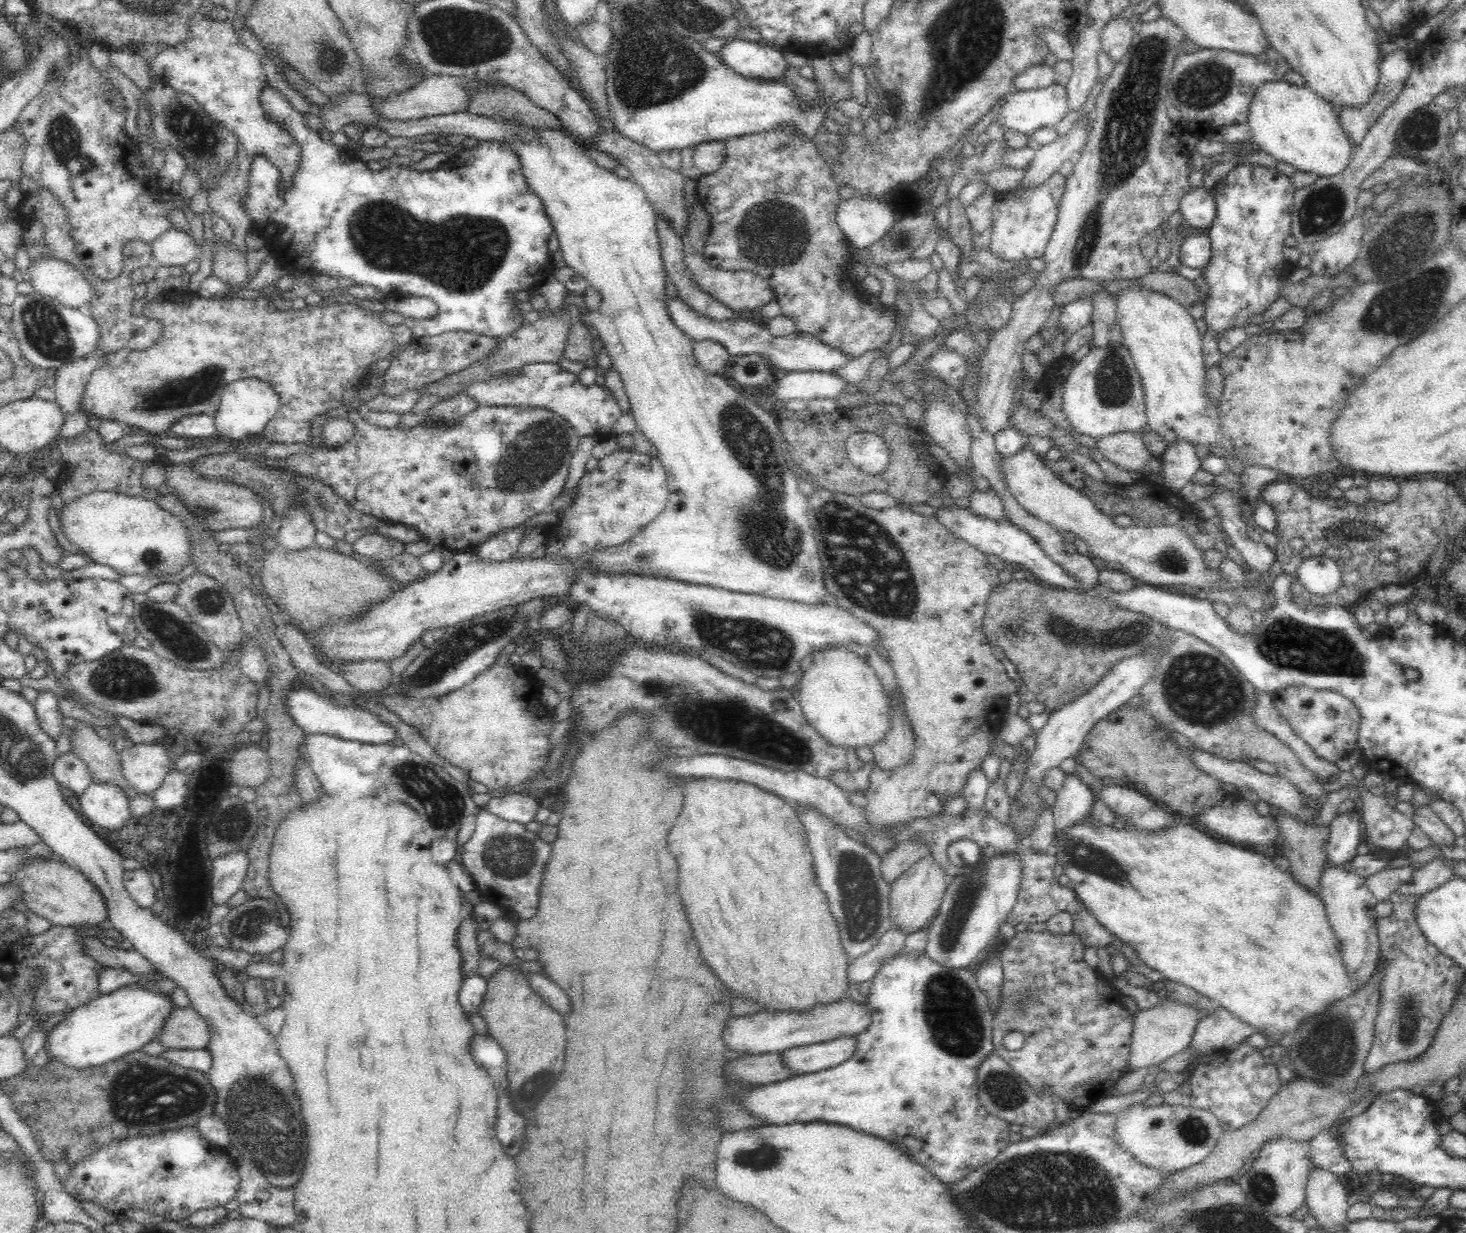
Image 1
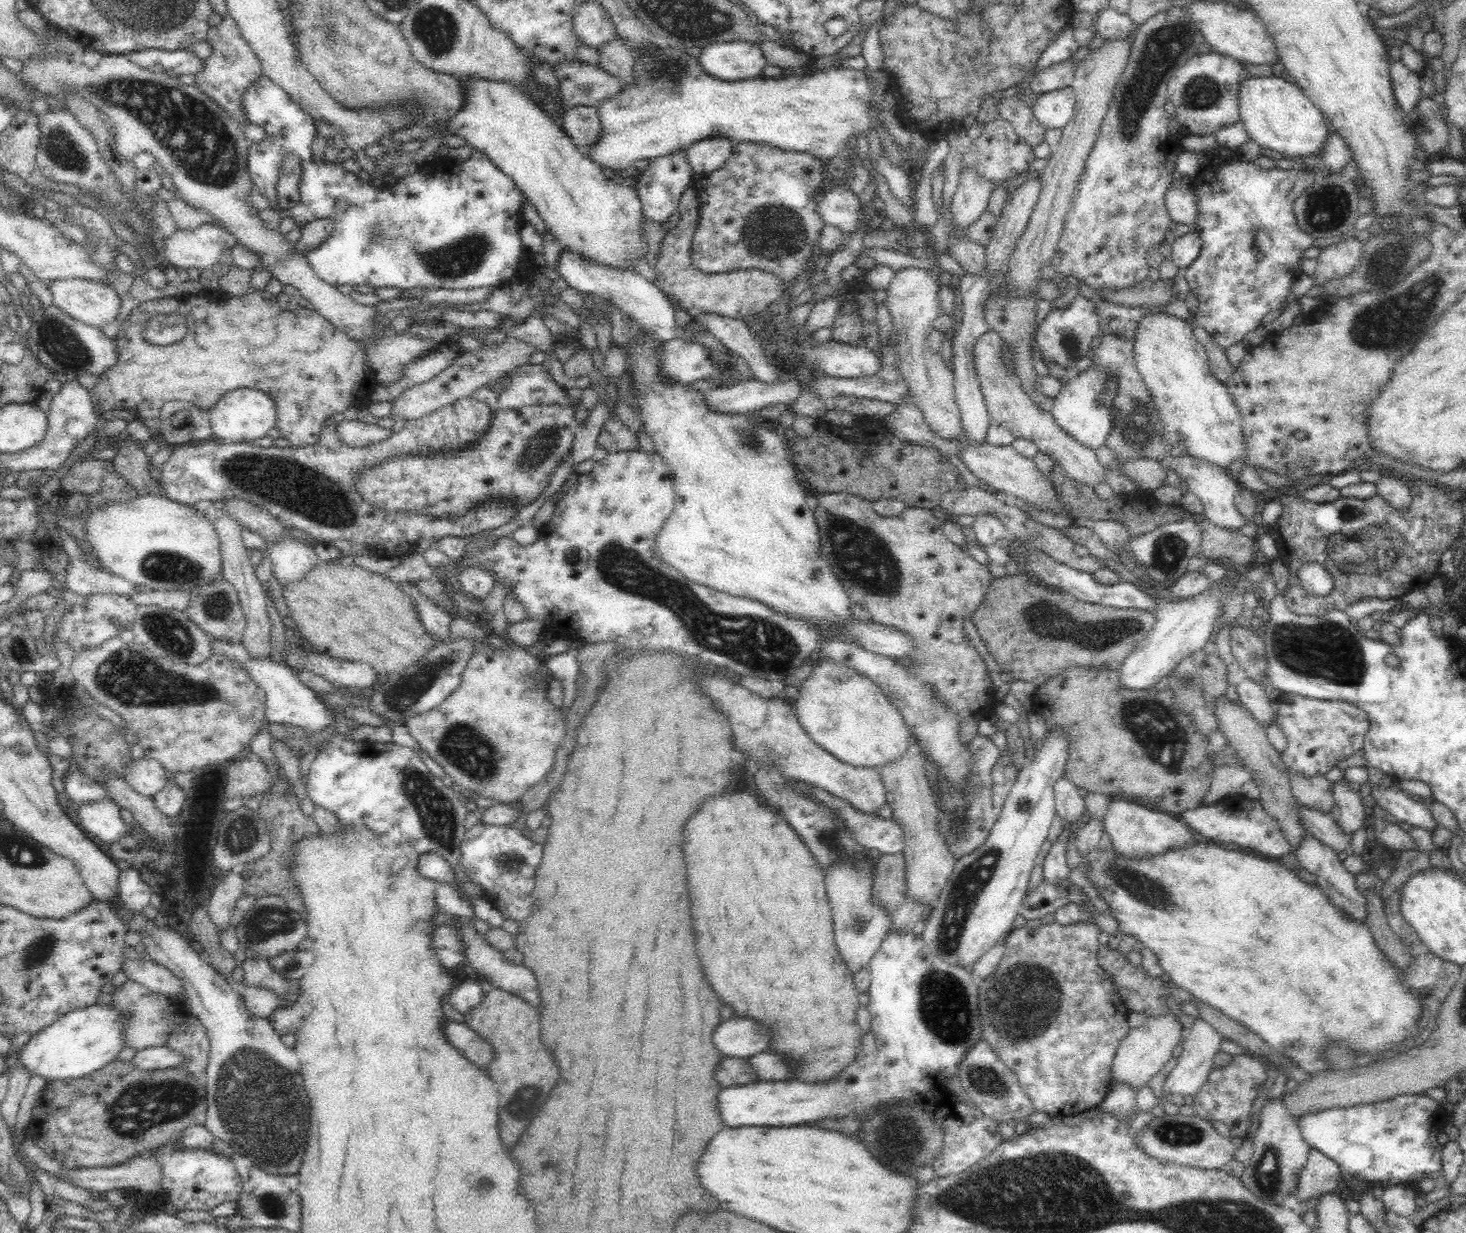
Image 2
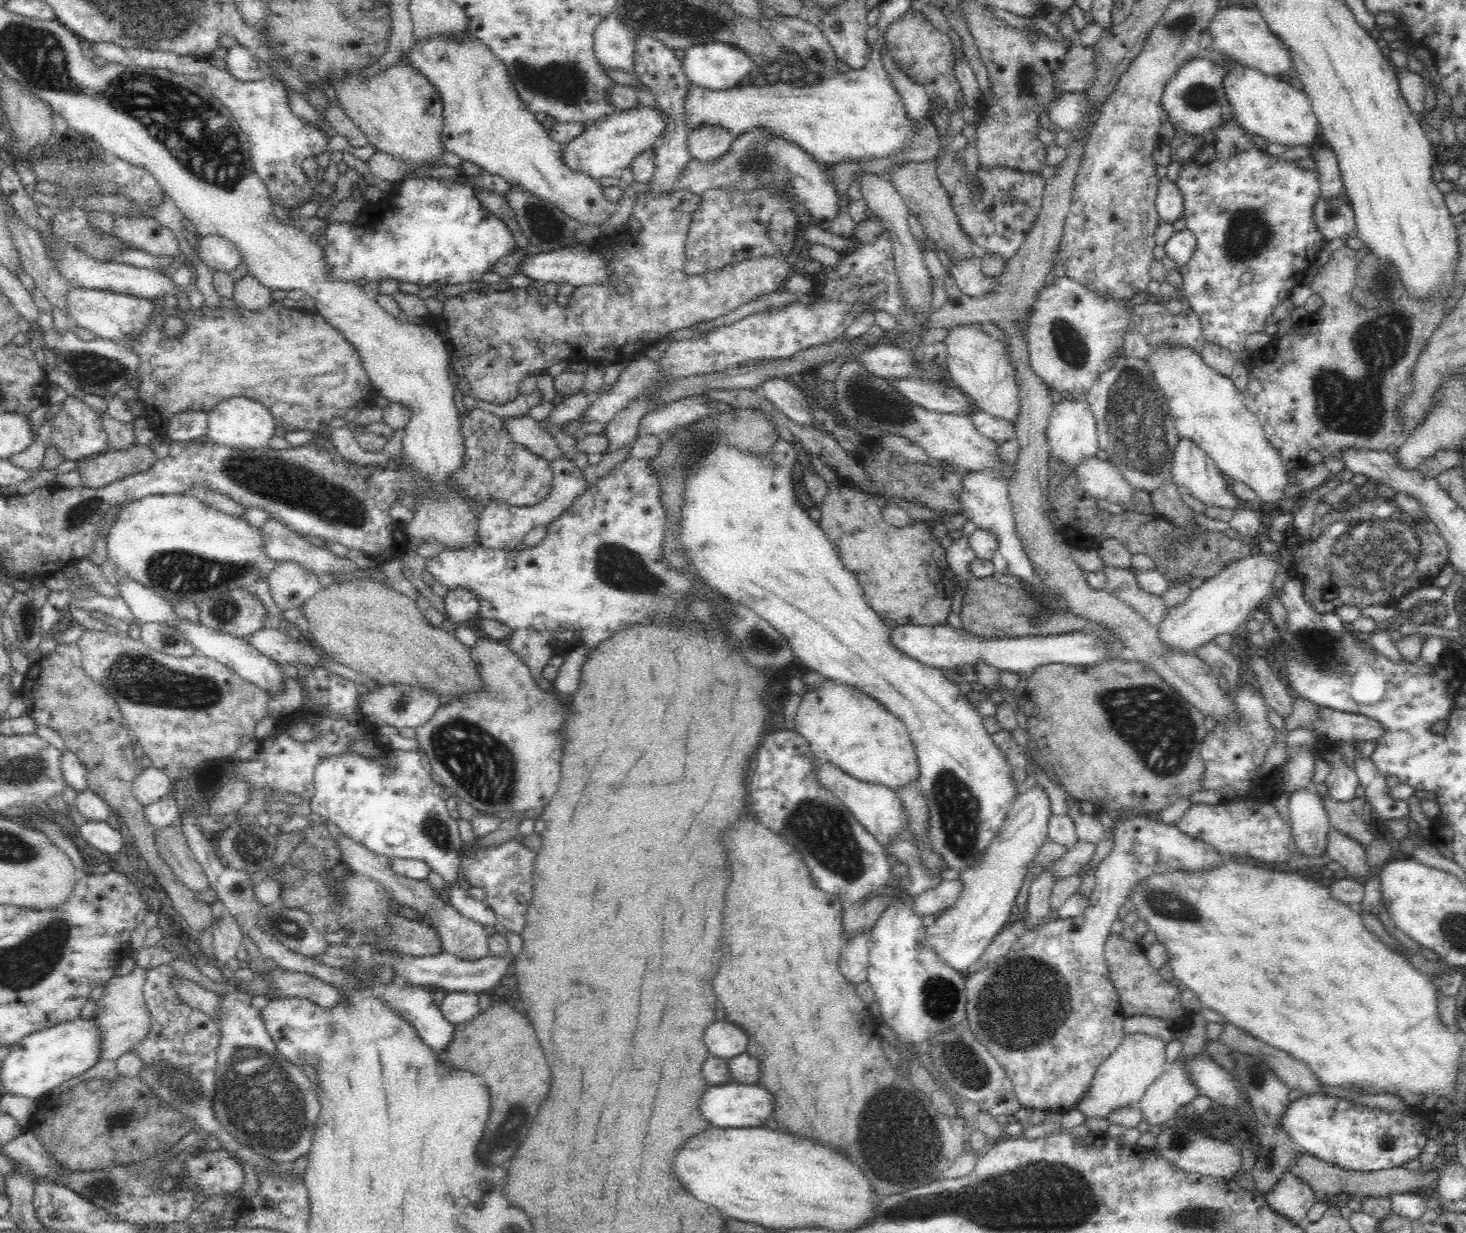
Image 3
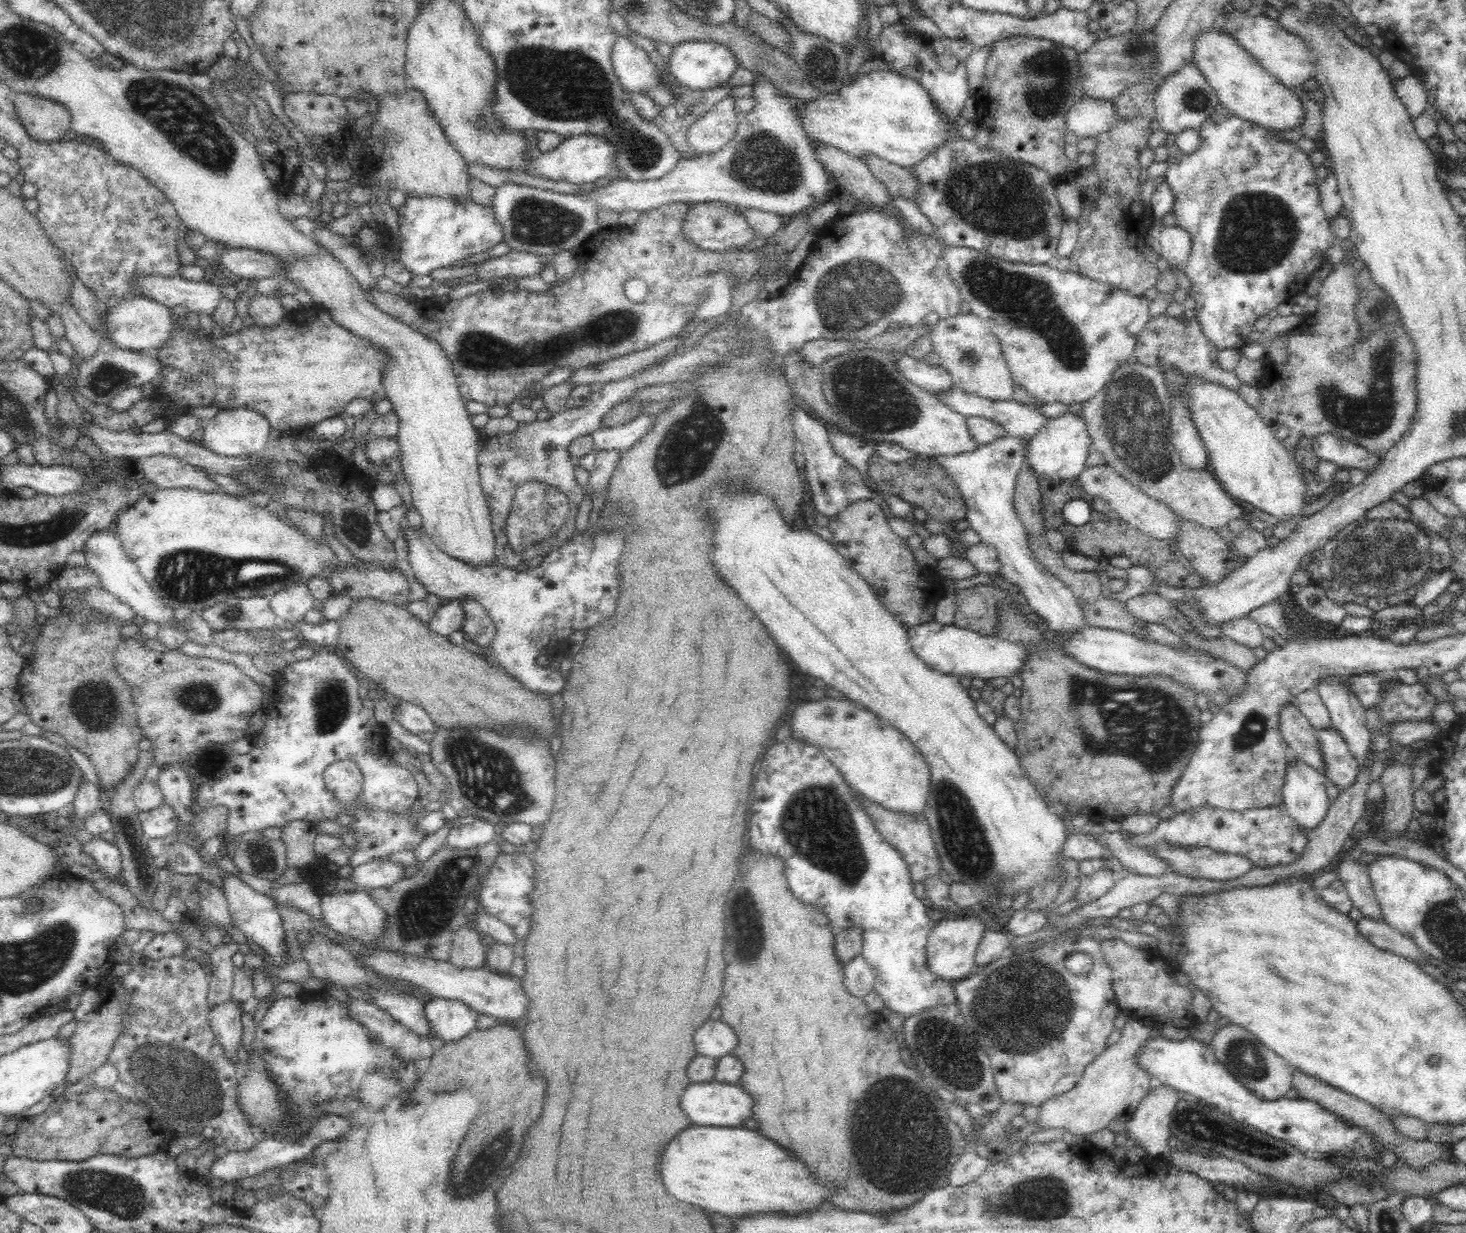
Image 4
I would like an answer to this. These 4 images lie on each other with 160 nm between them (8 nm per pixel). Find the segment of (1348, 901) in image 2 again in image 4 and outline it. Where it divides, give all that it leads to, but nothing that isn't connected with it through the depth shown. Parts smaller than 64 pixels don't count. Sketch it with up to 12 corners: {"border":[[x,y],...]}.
{"border":[[1288,762],[1283,803],[1304,829],[1329,809],[1323,774]]}

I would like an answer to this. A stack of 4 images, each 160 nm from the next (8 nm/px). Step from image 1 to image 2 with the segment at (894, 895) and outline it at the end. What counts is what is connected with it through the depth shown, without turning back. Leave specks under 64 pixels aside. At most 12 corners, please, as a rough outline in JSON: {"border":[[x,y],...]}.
{"border":[[925,764],[879,774],[903,831],[906,896],[935,903],[956,859]]}

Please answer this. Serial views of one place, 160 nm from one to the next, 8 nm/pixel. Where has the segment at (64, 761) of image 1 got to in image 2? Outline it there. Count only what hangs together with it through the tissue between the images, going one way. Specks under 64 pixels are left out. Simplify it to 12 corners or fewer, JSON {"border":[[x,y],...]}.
{"border":[[80,771],[67,774],[65,792],[78,806],[107,798],[105,787]]}

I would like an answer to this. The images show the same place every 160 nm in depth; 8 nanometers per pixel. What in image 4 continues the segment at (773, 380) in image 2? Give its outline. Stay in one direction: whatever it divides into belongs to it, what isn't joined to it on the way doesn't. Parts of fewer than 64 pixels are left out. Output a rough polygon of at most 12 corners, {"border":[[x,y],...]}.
{"border":[[796,405],[808,499],[832,523],[876,496],[861,472],[832,449],[828,426]]}

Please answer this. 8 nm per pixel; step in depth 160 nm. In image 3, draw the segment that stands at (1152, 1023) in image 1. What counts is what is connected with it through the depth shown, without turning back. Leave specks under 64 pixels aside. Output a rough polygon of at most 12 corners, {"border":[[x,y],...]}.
{"border":[[1125,1036],[1082,1098],[1084,1118],[1138,1104],[1162,1073],[1166,1043]]}

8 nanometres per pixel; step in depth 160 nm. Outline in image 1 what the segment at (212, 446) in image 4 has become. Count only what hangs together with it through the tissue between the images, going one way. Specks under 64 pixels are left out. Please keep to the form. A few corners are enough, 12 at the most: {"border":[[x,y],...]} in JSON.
{"border":[[254,378],[223,387],[217,438],[244,444],[261,436],[278,393]]}

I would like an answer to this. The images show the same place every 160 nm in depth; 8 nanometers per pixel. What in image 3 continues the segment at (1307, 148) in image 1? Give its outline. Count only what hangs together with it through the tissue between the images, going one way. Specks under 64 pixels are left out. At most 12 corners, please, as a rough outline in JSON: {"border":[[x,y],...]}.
{"border":[[1223,55],[1233,118],[1271,144],[1316,145],[1306,93]]}

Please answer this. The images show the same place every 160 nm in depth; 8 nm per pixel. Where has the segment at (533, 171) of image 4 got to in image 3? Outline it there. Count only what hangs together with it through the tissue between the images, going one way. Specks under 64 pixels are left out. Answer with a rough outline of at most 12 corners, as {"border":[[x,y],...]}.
{"border":[[640,104],[586,126],[563,146],[570,171],[630,183],[664,114]]}

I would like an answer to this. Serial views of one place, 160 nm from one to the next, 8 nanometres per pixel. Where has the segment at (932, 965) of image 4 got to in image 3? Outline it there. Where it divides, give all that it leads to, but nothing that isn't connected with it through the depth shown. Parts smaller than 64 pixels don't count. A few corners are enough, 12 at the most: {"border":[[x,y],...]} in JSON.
{"border":[[1021,790],[959,899],[925,936],[966,974],[1012,919],[1048,842],[1050,800]]}

